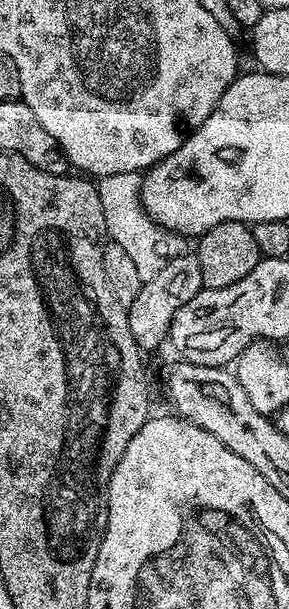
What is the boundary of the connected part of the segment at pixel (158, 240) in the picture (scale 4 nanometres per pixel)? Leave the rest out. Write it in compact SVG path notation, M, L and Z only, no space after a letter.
M115 174L99 179L96 191L102 200L102 216L106 216L107 237L122 247L135 266L138 267L138 276L145 280L158 276L170 260L180 258L186 253L185 235L176 234L160 226L144 210L140 199L140 174Z

